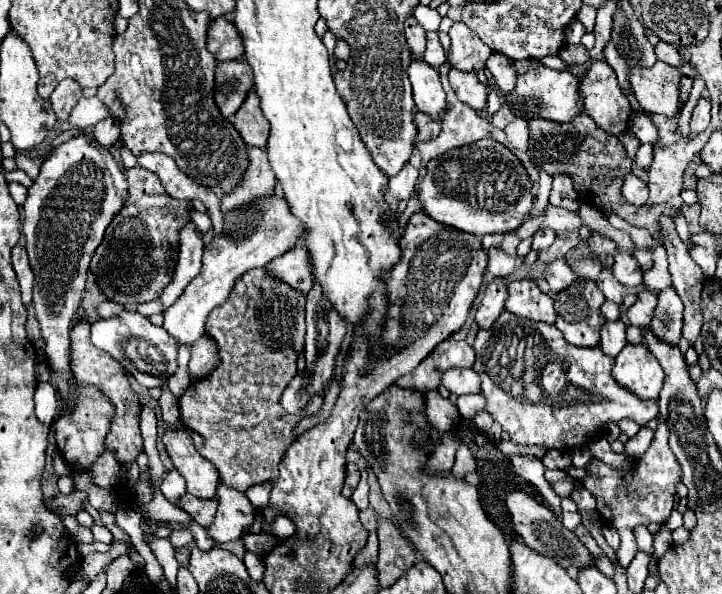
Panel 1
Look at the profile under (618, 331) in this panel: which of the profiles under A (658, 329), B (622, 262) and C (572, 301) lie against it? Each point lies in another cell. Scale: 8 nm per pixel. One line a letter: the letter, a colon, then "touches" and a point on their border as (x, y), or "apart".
A: apart
B: apart
C: touches (599, 333)

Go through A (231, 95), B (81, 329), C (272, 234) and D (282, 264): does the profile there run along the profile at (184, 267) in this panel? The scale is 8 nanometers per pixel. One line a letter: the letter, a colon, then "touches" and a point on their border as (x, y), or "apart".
A: apart
B: apart
C: touches (190, 282)
D: apart

